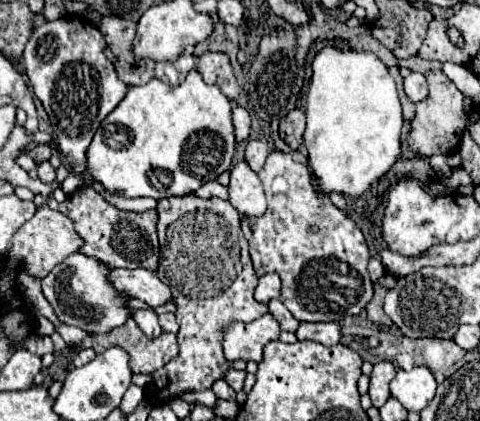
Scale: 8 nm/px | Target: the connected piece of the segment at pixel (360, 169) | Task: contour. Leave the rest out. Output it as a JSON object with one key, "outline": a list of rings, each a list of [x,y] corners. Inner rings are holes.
{"outline":[[[332,46],[322,48],[312,62],[312,82],[306,98],[306,130],[304,144],[308,148],[308,166],[314,182],[314,192],[326,196],[330,192],[346,196],[362,196],[374,182],[378,182],[400,156],[400,130],[402,108],[396,92],[394,78],[384,62],[372,52],[338,50]]]}

